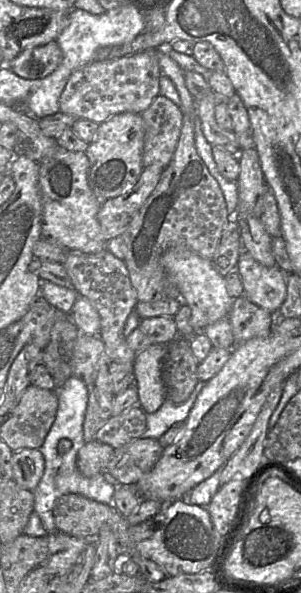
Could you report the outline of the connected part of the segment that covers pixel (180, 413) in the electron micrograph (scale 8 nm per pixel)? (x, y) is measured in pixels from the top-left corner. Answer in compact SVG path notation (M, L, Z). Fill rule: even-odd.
M199 381L189 398L181 404L165 400L156 412L146 414L146 430L141 438L159 439L174 424L186 421L205 385L206 382Z

